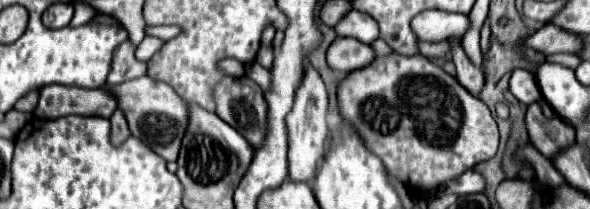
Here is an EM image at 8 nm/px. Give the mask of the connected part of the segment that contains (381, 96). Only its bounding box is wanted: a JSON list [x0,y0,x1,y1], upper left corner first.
[338,52,498,192]

